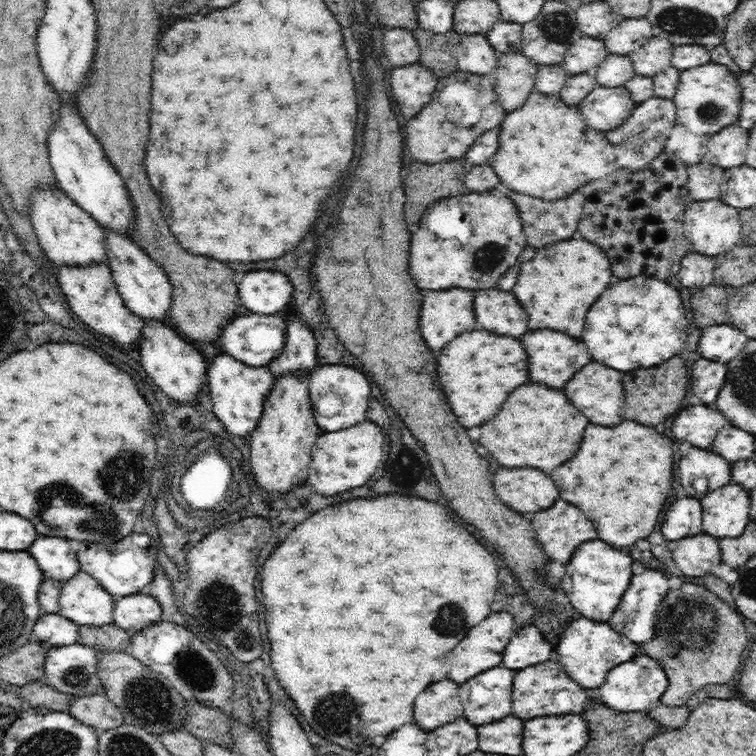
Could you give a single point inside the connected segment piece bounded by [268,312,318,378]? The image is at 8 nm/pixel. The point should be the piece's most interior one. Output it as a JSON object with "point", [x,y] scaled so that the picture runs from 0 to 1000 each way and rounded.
{"point":[396,468]}

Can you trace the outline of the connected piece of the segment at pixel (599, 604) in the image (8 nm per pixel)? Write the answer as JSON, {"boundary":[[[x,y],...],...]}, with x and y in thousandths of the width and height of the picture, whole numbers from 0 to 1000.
{"boundary":[[[796,714],[772,717],[772,722],[766,722],[761,728],[754,743],[749,747],[743,778],[755,800],[766,808],[769,815],[800,824],[810,815],[824,784],[831,780],[829,775],[836,765],[839,738],[833,735],[836,733],[824,733],[817,725]]]}

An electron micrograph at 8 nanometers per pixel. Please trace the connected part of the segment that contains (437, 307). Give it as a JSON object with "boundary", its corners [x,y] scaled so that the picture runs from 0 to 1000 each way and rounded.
{"boundary":[[[585,384],[585,386],[561,386],[561,402],[556,415],[556,437],[563,455],[582,471],[587,458],[608,444],[611,439],[627,437],[627,386],[624,384]]]}

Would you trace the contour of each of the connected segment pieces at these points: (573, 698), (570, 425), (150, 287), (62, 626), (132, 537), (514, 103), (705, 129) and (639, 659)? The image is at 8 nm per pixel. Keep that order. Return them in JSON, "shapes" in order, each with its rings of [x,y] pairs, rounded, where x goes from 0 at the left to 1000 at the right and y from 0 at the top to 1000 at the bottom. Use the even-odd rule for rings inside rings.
{"shapes":[[[[725,873],[722,878],[698,881],[693,886],[685,886],[680,894],[680,918],[677,918],[677,942],[690,950],[709,950],[722,944],[754,944],[754,942],[770,942],[775,931],[775,915],[751,897],[751,892],[741,884],[735,873]]],[[[693,508],[672,524],[661,548],[638,563],[635,587],[643,590],[648,601],[669,619],[701,616],[701,619],[714,619],[722,627],[728,627],[735,616],[743,616],[751,606],[757,606],[765,598],[775,561],[778,561],[778,553],[772,553],[772,548],[767,548],[767,542],[762,542],[762,537],[751,532],[746,516],[730,516],[714,508]]],[[[138,303],[142,317],[142,348],[165,405],[190,425],[222,425],[222,413],[228,405],[228,377],[217,356],[172,313],[164,313],[161,308],[153,308],[148,303]]],[[[78,810],[56,811],[44,828],[44,843],[61,854],[93,854],[103,851],[104,829]]],[[[173,704],[148,720],[104,716],[99,725],[107,754],[120,759],[152,792],[192,782],[204,765],[209,721],[196,706]]],[[[689,67],[659,71],[657,86],[644,98],[672,148],[693,140],[706,119],[713,86]]],[[[937,83],[901,94],[890,134],[893,135],[894,161],[918,177],[947,177],[955,169],[976,161],[980,148],[981,123],[974,98],[963,89],[950,83]]],[[[847,862],[843,865],[849,865],[849,868],[840,866],[836,869],[836,873],[819,878],[817,881],[810,884],[810,886],[806,886],[799,902],[791,910],[791,913],[794,913],[794,926],[815,940],[832,943],[854,942],[876,923],[877,915],[881,913],[882,905],[885,903],[882,894],[880,893],[880,888],[874,881],[872,881],[868,873]]]]}

